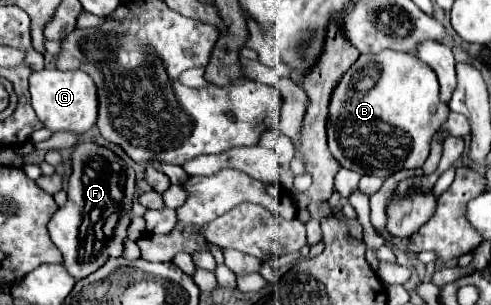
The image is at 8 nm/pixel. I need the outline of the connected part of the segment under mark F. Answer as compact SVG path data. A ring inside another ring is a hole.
M83 141L75 147L75 151L71 155L71 167L73 167L73 171L67 181L67 203L55 211L47 229L49 229L51 241L63 253L65 269L69 271L71 277L75 277L79 281L79 279L91 275L93 271L97 271L99 267L103 267L103 263L107 259L123 255L123 241L127 237L127 227L131 223L131 207L135 201L137 187L135 187L133 167L129 167L113 151L109 151L97 143L91 143L91 141Z

